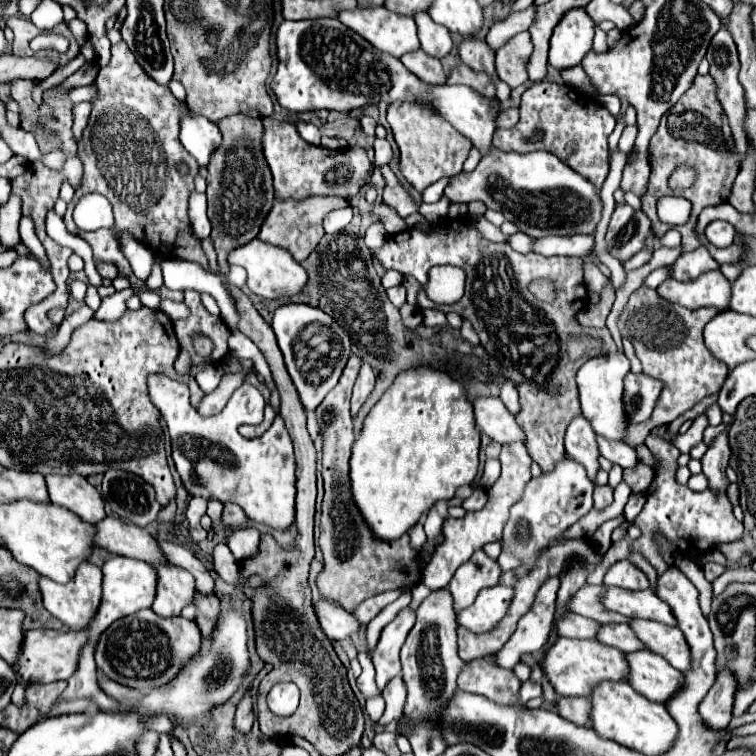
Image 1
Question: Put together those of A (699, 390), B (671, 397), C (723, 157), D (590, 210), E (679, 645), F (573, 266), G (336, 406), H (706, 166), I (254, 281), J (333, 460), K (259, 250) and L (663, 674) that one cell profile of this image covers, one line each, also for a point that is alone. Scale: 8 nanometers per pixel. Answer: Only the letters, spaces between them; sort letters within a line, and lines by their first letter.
A B
C H
D
E
F
G J
I K
L

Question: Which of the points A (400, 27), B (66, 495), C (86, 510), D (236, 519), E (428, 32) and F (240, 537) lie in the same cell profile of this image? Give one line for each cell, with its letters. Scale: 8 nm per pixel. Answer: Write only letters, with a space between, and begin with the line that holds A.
A
B C
D
E
F

